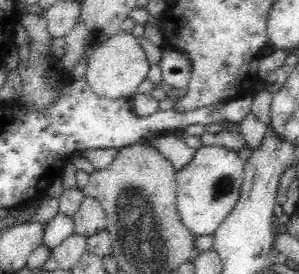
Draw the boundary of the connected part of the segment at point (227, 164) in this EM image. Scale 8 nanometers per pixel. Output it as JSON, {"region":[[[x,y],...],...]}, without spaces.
{"region":[[[196,144],[194,159],[176,170],[176,208],[183,225],[194,237],[212,235],[230,215],[241,193],[245,161],[236,151],[219,145]]]}

